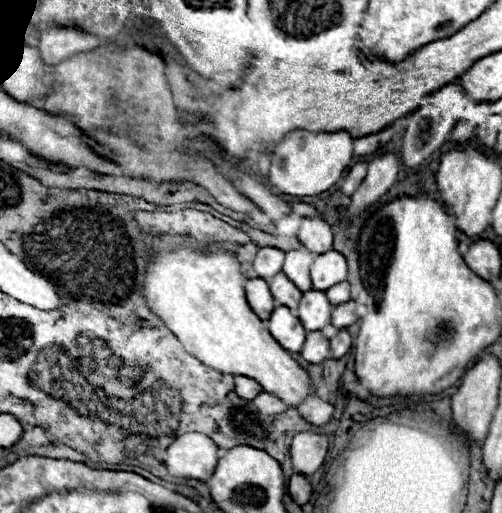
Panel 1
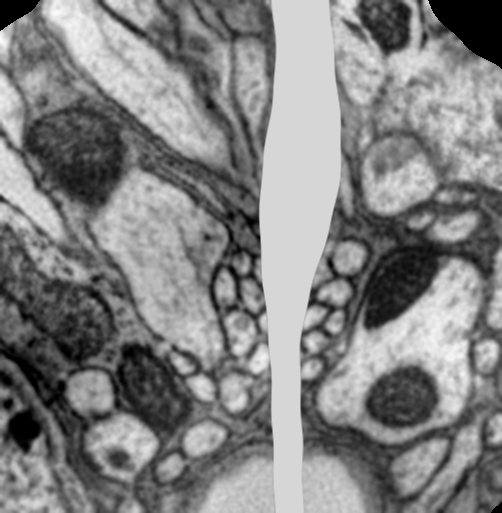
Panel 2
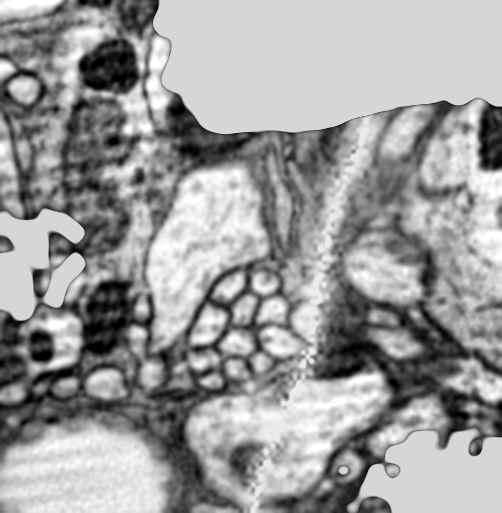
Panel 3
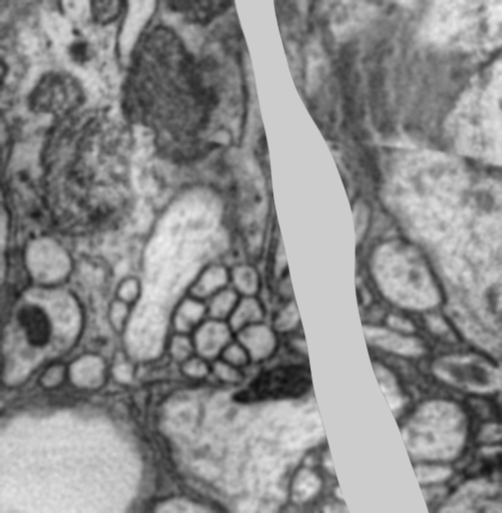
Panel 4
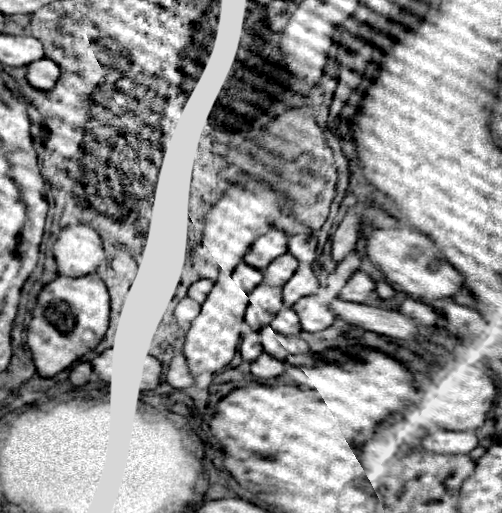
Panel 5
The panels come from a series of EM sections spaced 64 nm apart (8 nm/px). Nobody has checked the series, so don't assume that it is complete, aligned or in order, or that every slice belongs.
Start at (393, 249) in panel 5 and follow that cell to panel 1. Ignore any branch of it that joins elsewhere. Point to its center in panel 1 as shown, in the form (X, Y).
(305, 163)

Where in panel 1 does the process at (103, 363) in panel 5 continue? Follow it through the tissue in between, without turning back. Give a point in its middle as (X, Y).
(309, 452)

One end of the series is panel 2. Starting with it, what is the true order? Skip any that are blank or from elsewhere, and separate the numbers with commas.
2, 3, 1, 4, 5

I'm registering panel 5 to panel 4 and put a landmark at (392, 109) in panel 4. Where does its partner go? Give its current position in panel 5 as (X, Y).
(440, 102)

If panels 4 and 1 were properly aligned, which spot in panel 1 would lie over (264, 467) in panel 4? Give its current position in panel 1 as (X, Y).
(453, 303)

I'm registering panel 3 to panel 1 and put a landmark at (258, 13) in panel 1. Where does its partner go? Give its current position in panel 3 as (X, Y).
(501, 173)

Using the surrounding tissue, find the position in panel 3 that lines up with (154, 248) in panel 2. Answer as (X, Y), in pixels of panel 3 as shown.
(206, 215)

